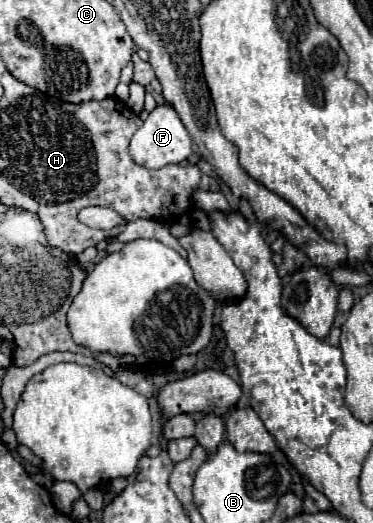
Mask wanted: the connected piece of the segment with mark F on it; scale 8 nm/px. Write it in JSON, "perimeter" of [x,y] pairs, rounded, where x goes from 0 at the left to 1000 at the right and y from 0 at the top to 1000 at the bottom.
{"perimeter":[[[458,199],[421,203],[410,214],[399,214],[383,241],[351,264],[346,294],[373,317],[389,317],[389,321],[437,321],[448,314],[480,314],[485,306],[501,306],[517,294],[512,260]]]}

